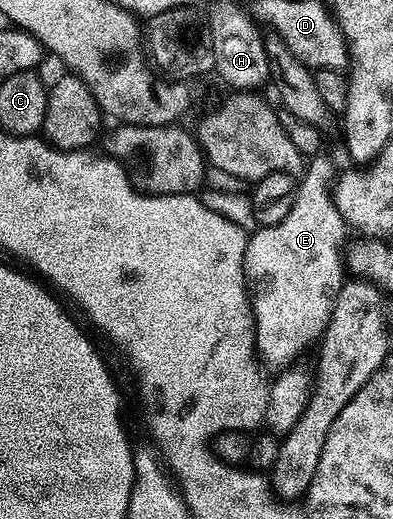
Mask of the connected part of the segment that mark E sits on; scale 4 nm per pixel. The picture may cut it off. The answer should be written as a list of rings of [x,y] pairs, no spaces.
[[[325,153],[315,154],[304,166],[296,184],[293,207],[281,223],[260,226],[248,236],[243,256],[243,270],[247,276],[247,291],[251,294],[251,314],[255,317],[255,348],[268,366],[288,366],[299,350],[306,347],[315,331],[327,328],[333,303],[345,280],[344,249],[349,234],[342,215],[333,199],[333,180],[336,178],[332,161]]]

